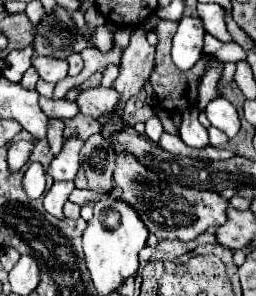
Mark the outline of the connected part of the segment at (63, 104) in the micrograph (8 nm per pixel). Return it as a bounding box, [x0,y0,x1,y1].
[39,96,79,117]

